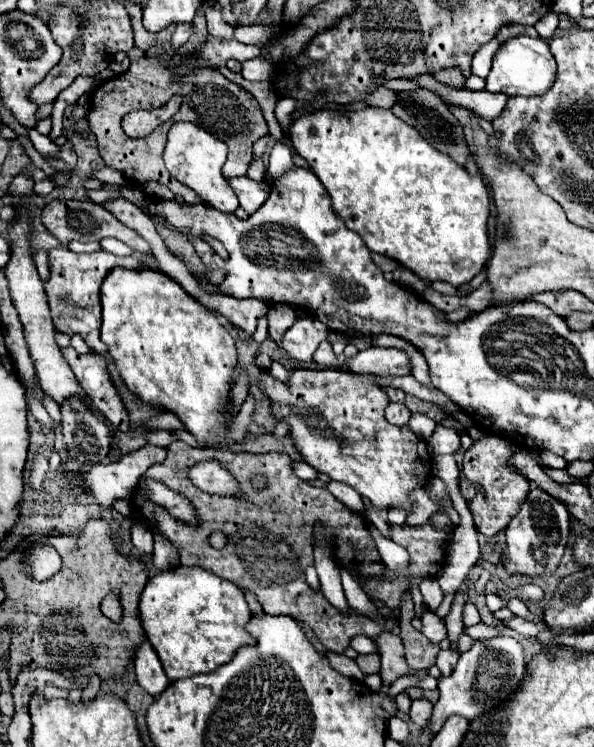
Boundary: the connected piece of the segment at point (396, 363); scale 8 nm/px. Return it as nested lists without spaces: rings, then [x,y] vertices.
[[[371,346],[367,350],[361,350],[357,356],[347,358],[343,366],[355,374],[375,374],[375,376],[407,376],[407,374],[411,374],[407,356],[395,348]]]

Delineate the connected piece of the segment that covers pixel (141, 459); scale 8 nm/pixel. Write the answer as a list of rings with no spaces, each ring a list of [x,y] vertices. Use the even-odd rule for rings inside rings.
[[[145,444],[143,448],[123,456],[119,462],[111,462],[107,466],[89,464],[85,470],[85,484],[103,508],[111,508],[113,500],[129,498],[143,472],[155,462],[163,462],[165,456],[167,448]]]

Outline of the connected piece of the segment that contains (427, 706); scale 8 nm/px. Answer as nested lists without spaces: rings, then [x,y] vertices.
[[[413,700],[413,708],[409,710],[409,716],[419,728],[423,728],[423,724],[427,724],[427,720],[431,718],[431,712],[433,712],[433,704],[429,700]]]

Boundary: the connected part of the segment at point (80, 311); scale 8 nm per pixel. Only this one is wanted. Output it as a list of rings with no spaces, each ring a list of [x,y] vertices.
[[[57,246],[49,250],[49,280],[45,284],[45,292],[49,294],[53,324],[59,332],[67,336],[79,334],[93,352],[107,352],[107,346],[99,338],[99,328],[101,328],[101,320],[97,320],[97,316],[101,316],[99,288],[107,272],[115,266],[125,266],[135,270],[141,268],[143,262],[139,262],[133,256],[115,256],[103,250],[93,254],[75,254],[67,246]]]

